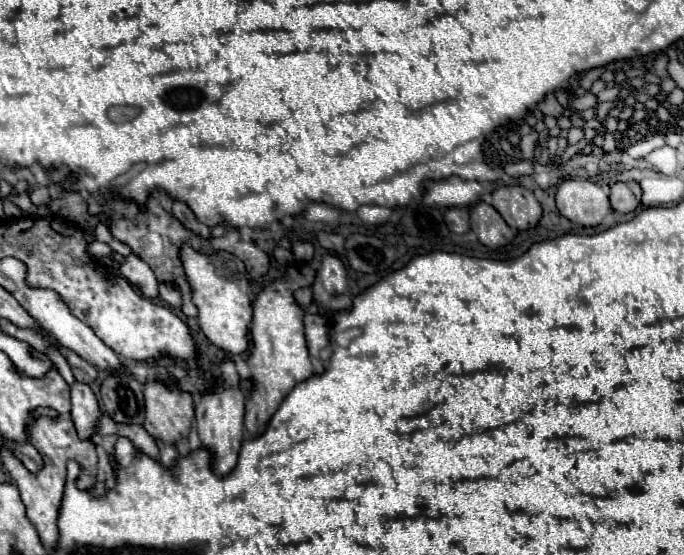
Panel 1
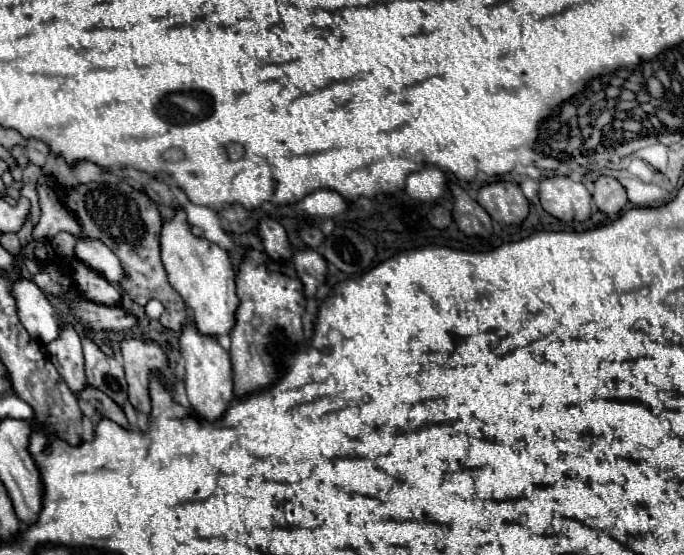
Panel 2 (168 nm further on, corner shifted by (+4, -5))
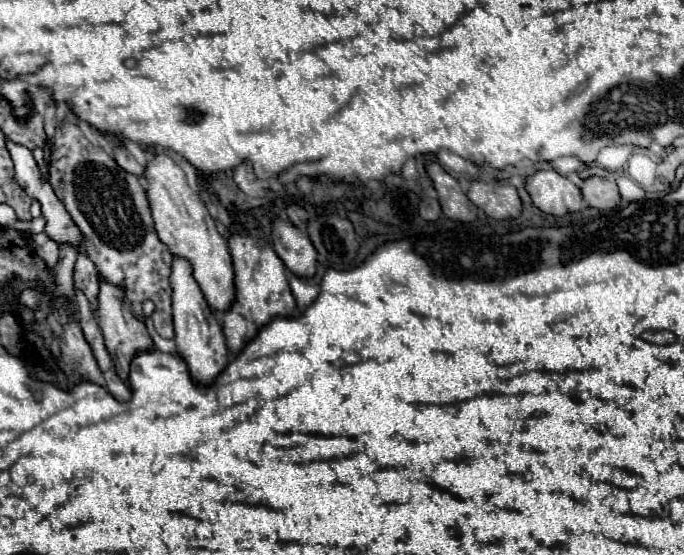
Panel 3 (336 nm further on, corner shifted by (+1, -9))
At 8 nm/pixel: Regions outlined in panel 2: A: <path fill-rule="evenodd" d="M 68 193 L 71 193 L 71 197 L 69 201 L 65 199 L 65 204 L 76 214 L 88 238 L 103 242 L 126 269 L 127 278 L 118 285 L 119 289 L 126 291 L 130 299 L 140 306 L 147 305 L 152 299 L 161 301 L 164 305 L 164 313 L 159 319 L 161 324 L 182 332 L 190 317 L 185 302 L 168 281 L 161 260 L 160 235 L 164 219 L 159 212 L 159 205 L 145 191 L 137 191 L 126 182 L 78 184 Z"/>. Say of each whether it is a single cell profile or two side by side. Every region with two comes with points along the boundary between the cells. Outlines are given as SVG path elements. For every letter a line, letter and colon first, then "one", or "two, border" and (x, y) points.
A: one

